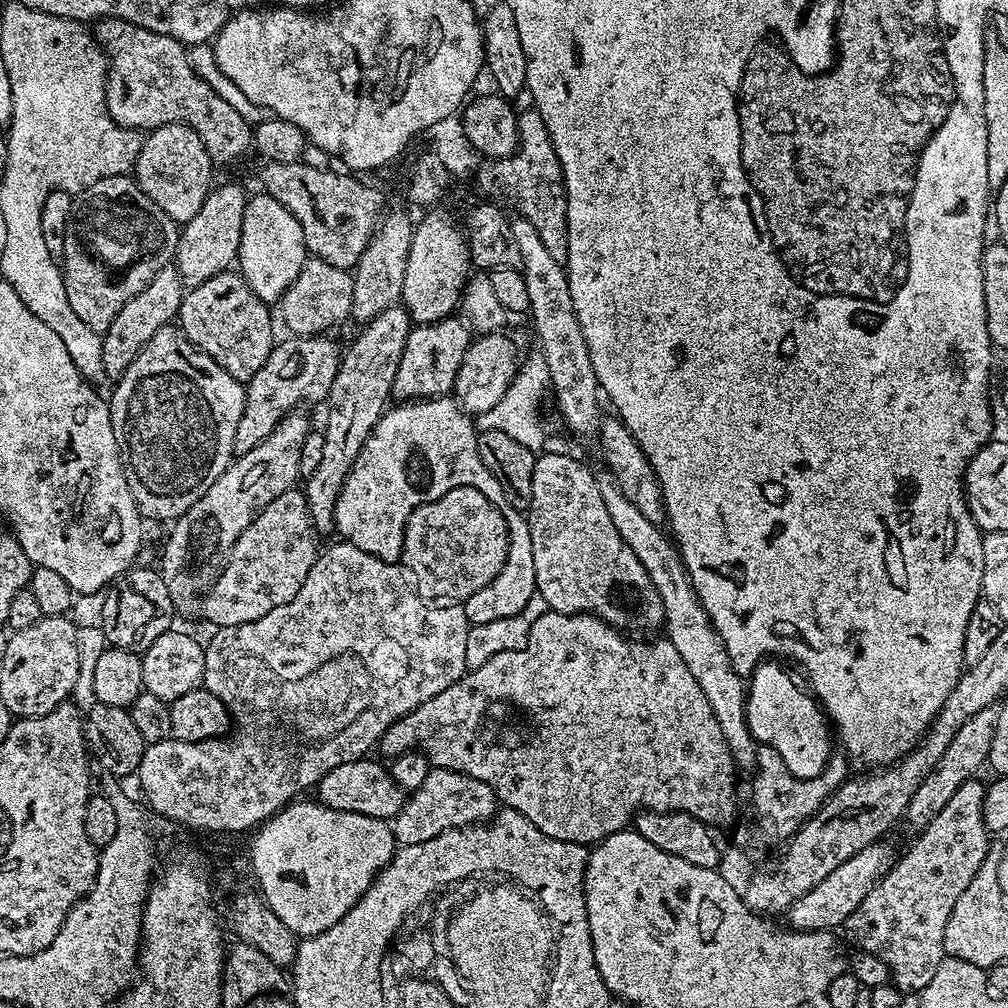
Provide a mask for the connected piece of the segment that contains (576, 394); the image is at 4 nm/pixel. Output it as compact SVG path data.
M519 214L513 215L510 219L510 230L514 230L514 242L518 242L518 250L522 254L522 271L524 274L524 281L526 282L526 290L530 294L530 306L528 312L532 316L532 324L536 327L536 340L545 354L547 365L549 366L551 384L551 391L556 391L556 402L560 406L560 412L564 415L564 420L577 432L580 436L595 437L599 433L600 425L602 423L602 415L600 416L600 400L602 404L602 393L596 383L596 375L594 374L594 365L590 363L590 350L586 350L586 338L582 338L582 326L578 322L578 314L574 314L574 302L570 299L570 282L568 281L568 273L565 265L558 263L550 254L550 250L546 250L546 242L542 242L542 238L538 234L538 230L534 230L534 226L529 222L526 217Z

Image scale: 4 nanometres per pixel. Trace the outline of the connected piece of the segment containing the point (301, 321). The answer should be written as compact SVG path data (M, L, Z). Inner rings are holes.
M315 258L305 260L298 278L290 285L284 295L278 301L280 316L284 324L289 328L292 336L322 336L331 333L331 328L336 328L345 319L352 315L352 303L354 302L354 282L352 272L346 268L330 266L330 262L322 262Z

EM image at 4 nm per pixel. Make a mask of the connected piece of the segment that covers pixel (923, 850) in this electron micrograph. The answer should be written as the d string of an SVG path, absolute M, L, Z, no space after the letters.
M980 778L968 780L958 791L954 798L942 806L942 810L919 833L920 841L901 855L891 872L887 872L866 898L859 903L854 914L846 918L842 925L845 932L861 952L869 952L875 958L880 958L891 972L891 983L895 984L905 994L919 994L928 986L934 974L938 971L939 964L946 957L944 950L944 935L946 934L946 922L950 922L950 914L954 910L954 902L962 898L966 886L978 874L978 866L988 853L990 833L983 822L983 798L985 781Z

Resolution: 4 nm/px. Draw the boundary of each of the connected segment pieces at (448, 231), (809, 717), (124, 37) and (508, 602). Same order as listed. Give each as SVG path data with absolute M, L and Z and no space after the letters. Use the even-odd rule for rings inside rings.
M432 210L424 221L415 225L412 245L406 262L406 278L402 282L400 299L416 324L433 324L457 311L460 297L464 295L464 283L473 267L468 253L467 239L459 227L451 224L448 212Z
M763 661L752 673L748 682L747 724L753 739L775 749L793 777L819 779L824 774L832 748L832 734L825 713L815 697L805 689L803 691L778 664L781 663Z
M113 16L107 17L95 25L94 35L97 44L103 50L108 58L108 81L106 82L106 106L110 118L114 118L114 122L123 128L134 128L137 130L151 130L161 128L167 124L185 124L194 130L194 134L198 134L198 138L202 138L202 146L206 146L206 154L210 154L213 165L228 164L231 160L236 160L239 156L244 156L253 147L252 134L254 131L253 125L246 122L246 118L242 118L242 114L238 114L238 110L234 110L234 106L230 106L230 102L226 102L226 98L220 98L215 90L208 85L200 75L197 74L195 66L192 64L192 57L189 49L181 42L170 38L166 34L158 34L154 30L146 30L142 26L138 26L134 22L126 22L120 18Z
M433 398L415 402L400 402L389 407L374 426L372 436L366 438L364 449L352 464L350 474L344 485L340 487L340 496L336 500L336 532L347 543L358 546L358 550L366 550L366 554L374 554L382 562L397 563L404 550L404 527L410 514L418 506L426 502L434 502L455 488L470 486L474 490L482 490L494 506L502 509L508 527L508 557L504 568L490 582L490 586L482 586L478 594L463 601L462 607L469 625L482 622L495 622L498 618L510 618L510 614L518 614L532 596L537 595L536 579L534 578L534 542L530 538L527 519L514 506L506 502L506 494L502 494L502 486L482 466L482 458L478 454L476 427L473 417L469 416L455 399Z

